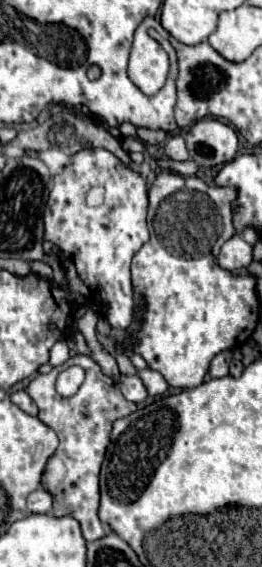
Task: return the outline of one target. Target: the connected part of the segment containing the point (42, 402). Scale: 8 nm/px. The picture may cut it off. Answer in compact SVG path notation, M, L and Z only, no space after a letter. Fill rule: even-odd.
M77 355L67 359L63 365L53 367L47 375L37 375L29 387L25 389L29 397L39 407L39 419L51 427L59 437L59 447L47 461L47 467L43 471L41 485L45 485L45 491L53 495L53 515L63 517L71 515L79 521L83 537L87 541L97 541L111 533L111 527L103 523L97 517L99 509L99 469L105 459L105 449L109 445L109 433L111 423L115 419L121 419L137 409L135 403L127 401L119 389L119 383L107 375L101 373L101 367L85 355ZM79 365L85 369L85 381L79 387L79 391L73 397L61 397L55 391L55 379L57 375L71 367Z

